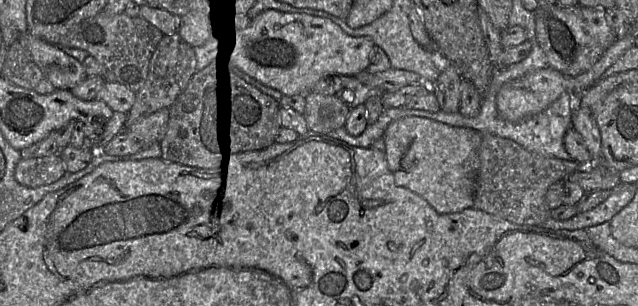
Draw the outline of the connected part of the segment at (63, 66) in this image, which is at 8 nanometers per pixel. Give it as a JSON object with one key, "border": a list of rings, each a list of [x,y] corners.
{"border":[[[29,32],[23,33],[18,40],[31,53],[44,78],[56,89],[70,90],[86,77],[82,62],[63,48],[36,38]]]}

